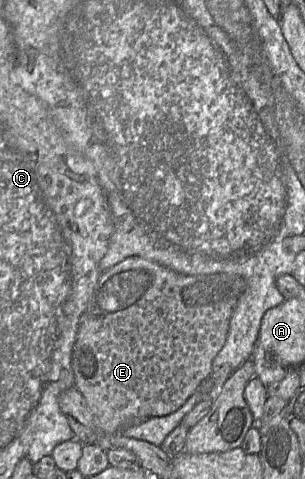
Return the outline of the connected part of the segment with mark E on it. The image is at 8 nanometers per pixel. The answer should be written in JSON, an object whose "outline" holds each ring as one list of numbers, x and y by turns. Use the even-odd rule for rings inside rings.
{"outline":[[138,256,128,257,112,268,102,272,95,293,82,315,82,322,72,353,74,387,83,395,88,409,100,431,103,434,116,434,125,427,133,426,131,422,134,420,146,420,152,417,166,416,182,407,199,388,200,384,211,375,213,371,213,359,225,344,231,315,245,289,246,281,236,274,183,275]]}

